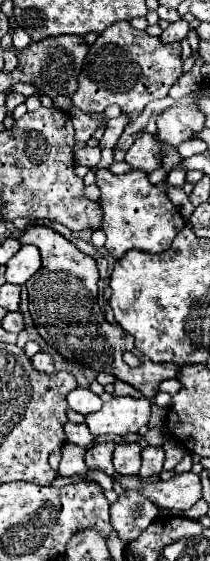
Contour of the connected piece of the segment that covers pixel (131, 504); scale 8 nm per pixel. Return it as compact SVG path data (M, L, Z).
M126 491L116 503L110 505L112 529L118 533L124 545L130 543L130 539L136 539L156 517L158 507L138 491Z

